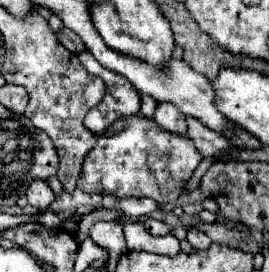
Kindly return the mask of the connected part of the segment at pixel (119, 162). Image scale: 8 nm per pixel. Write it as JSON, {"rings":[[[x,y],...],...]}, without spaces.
{"rings":[[[130,116],[116,120],[98,136],[96,146],[84,158],[78,188],[88,194],[114,194],[116,198],[148,196],[162,206],[172,206],[200,160],[202,156],[190,138],[172,136],[162,128],[158,130],[158,124],[144,116]]]}

